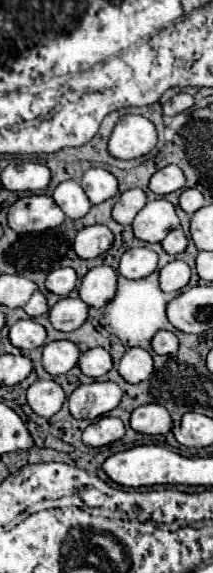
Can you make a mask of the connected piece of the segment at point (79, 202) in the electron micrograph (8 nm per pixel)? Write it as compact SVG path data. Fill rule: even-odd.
M66 180L66 182L58 184L54 190L54 200L62 208L62 212L72 220L86 216L86 212L92 206L86 192L82 190L82 186L76 180Z

